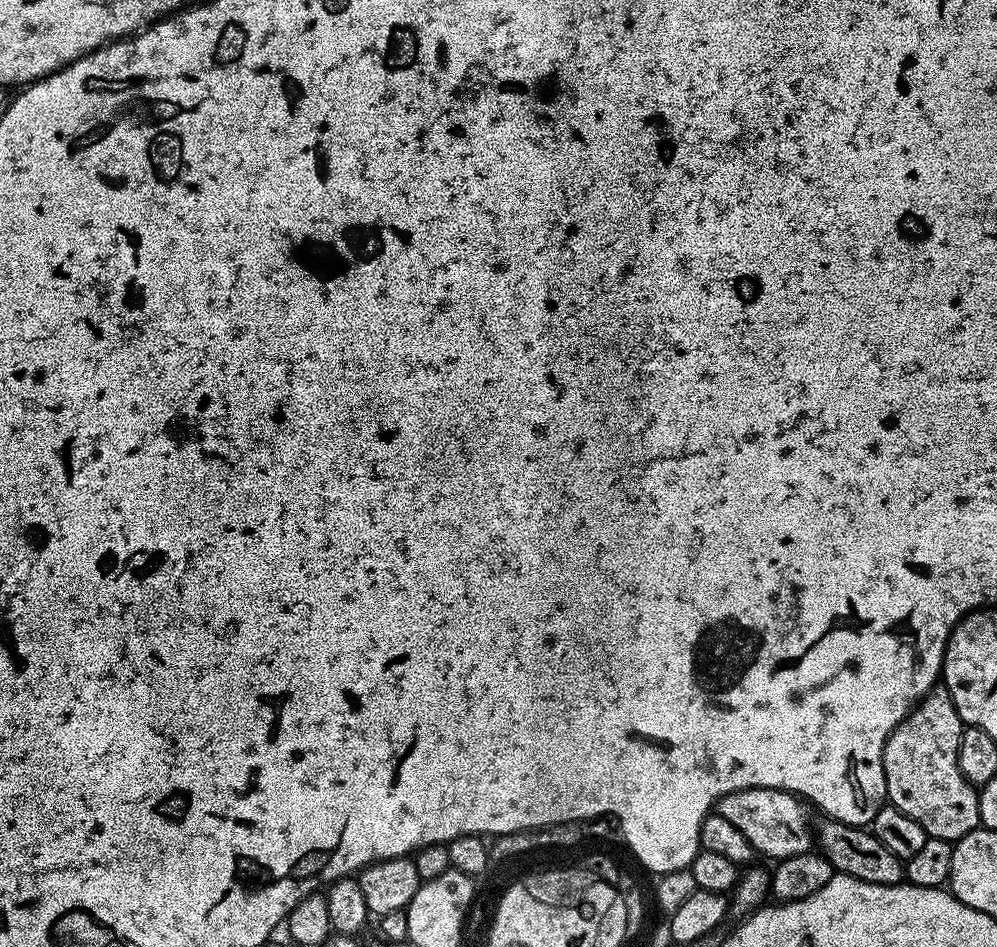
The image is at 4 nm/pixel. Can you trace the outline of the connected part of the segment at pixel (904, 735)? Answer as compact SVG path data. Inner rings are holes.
M937 686L884 743L887 803L914 818L934 840L955 842L981 827L980 797L959 768L959 743L965 727L948 691Z

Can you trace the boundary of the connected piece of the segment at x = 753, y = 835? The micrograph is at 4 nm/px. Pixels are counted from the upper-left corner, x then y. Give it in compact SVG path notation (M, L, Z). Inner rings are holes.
M751 788L738 790L734 794L721 796L715 811L742 830L746 842L761 857L769 856L772 862L806 854L814 848L814 828L808 825L808 812L803 808L801 797L773 788Z

